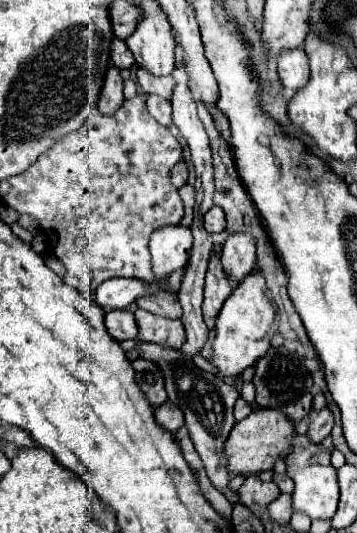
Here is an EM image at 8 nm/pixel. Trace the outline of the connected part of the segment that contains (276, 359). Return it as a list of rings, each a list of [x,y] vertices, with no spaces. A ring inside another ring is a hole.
[[[271,348],[259,362],[255,364],[255,376],[253,386],[257,390],[257,404],[261,408],[273,408],[283,412],[291,422],[299,422],[311,412],[311,374],[307,372],[303,360],[291,352],[285,352],[283,348]]]

